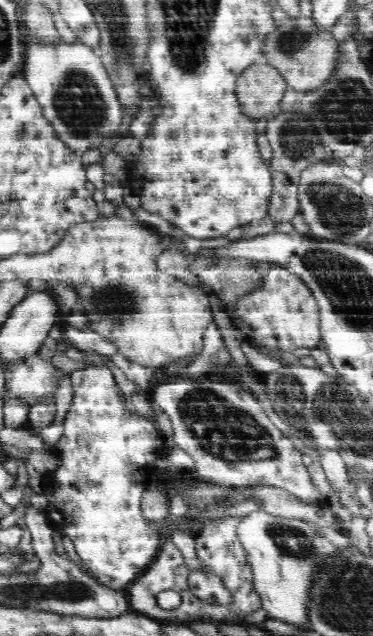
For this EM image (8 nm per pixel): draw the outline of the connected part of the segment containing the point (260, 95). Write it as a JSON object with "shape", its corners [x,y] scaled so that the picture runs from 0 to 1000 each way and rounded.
{"shape":[[[673,102],[635,124],[633,153],[651,178],[686,190],[743,175],[767,137],[767,123],[737,105]]]}

